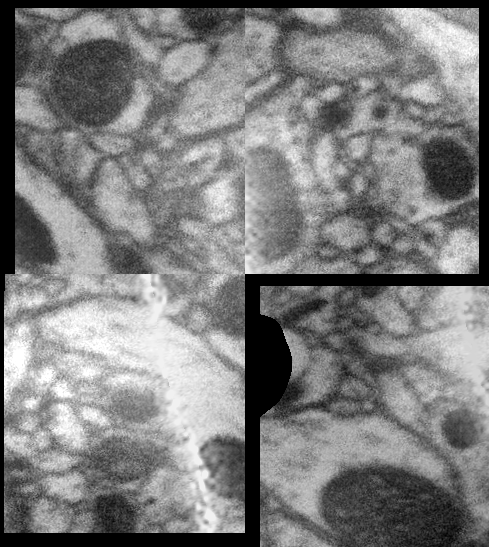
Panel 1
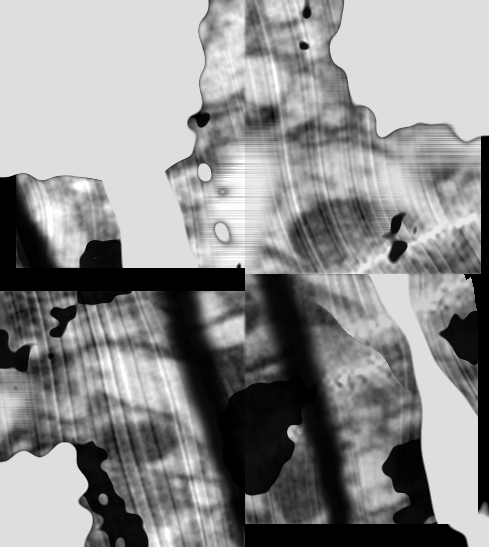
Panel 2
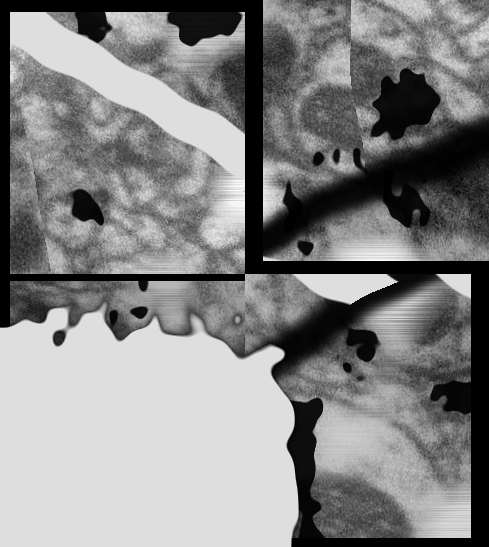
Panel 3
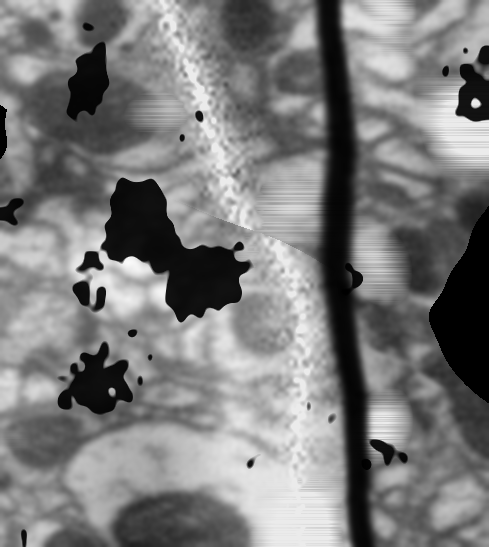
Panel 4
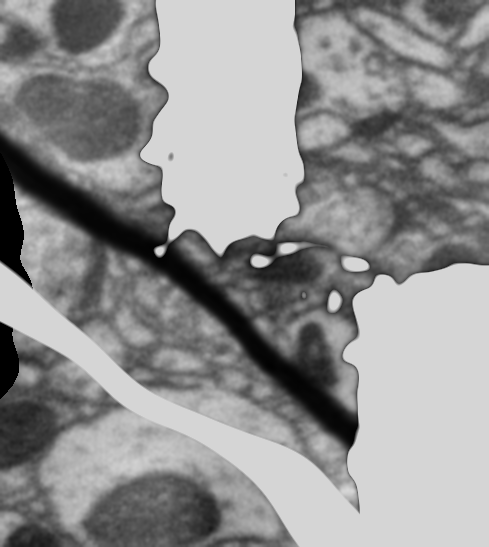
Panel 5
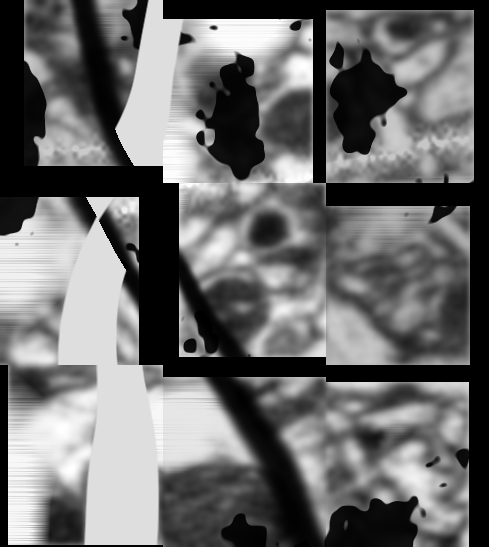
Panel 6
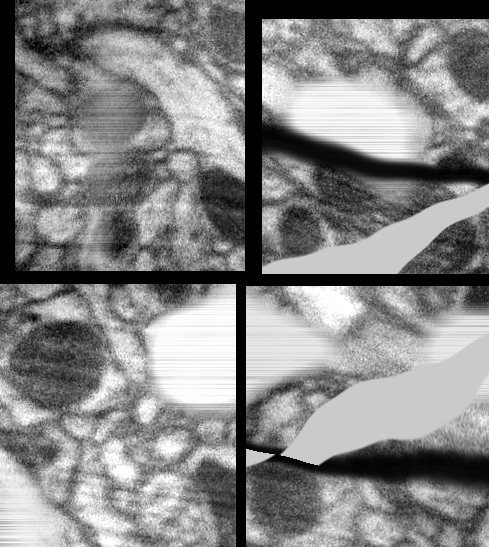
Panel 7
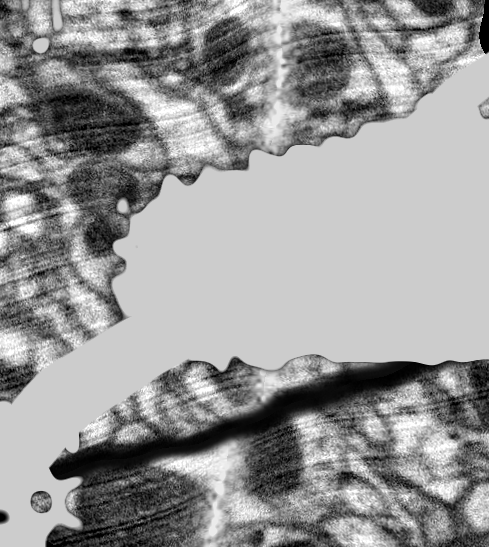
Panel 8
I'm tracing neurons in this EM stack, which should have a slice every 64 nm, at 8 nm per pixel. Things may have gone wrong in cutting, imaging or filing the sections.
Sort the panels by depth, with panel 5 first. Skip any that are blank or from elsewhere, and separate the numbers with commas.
5, 4, 3, 6, 8, 7, 2, 1

